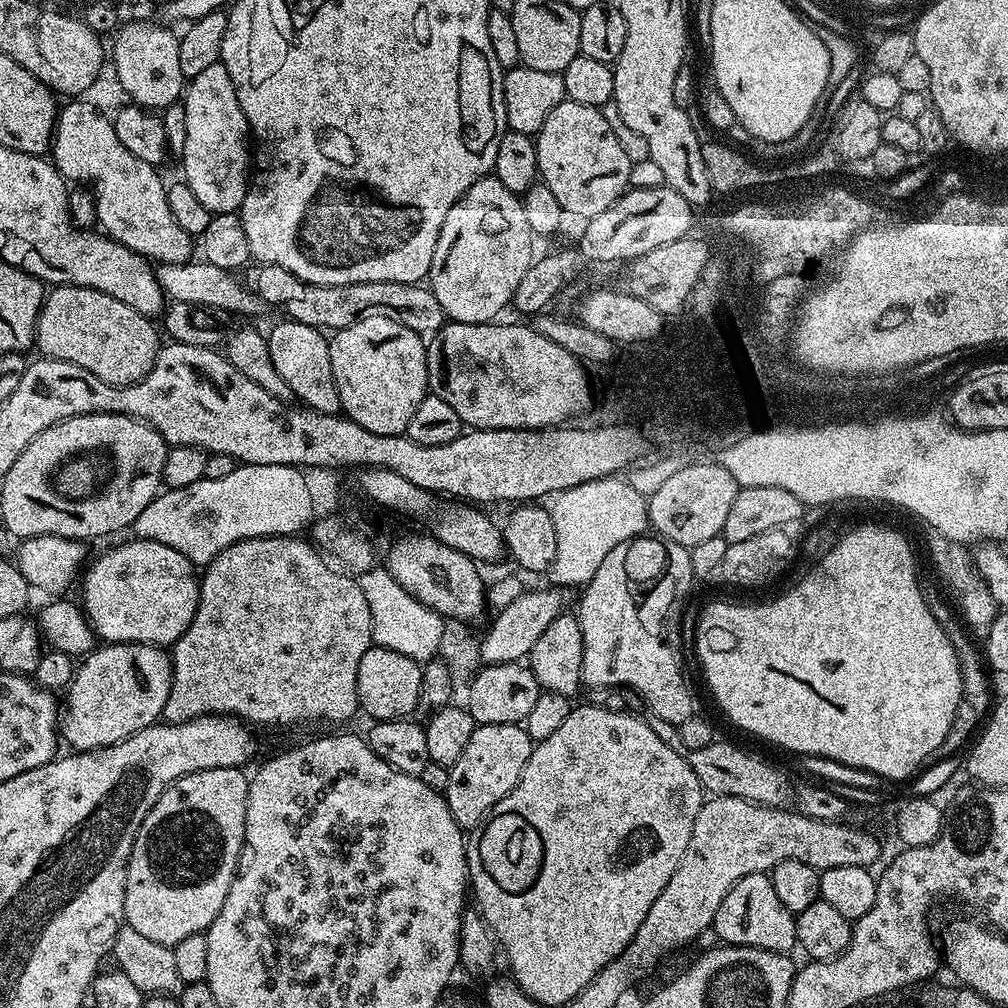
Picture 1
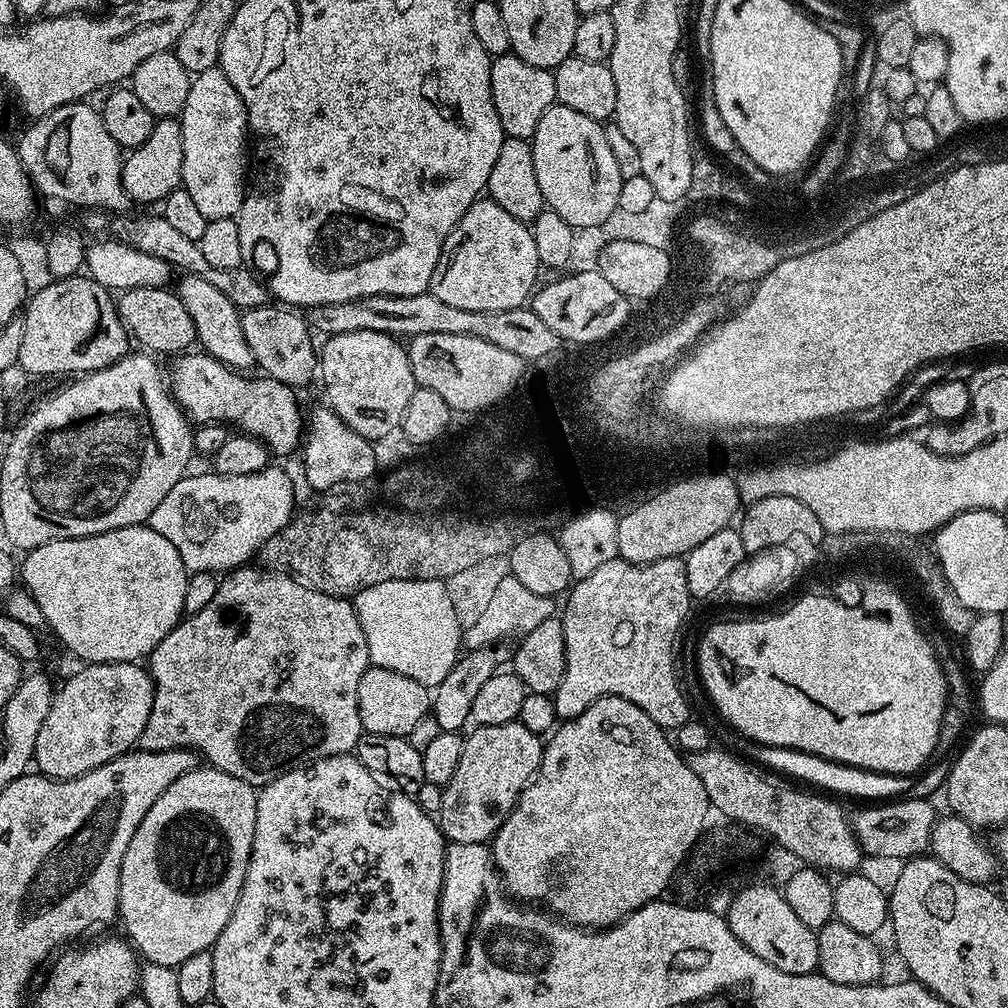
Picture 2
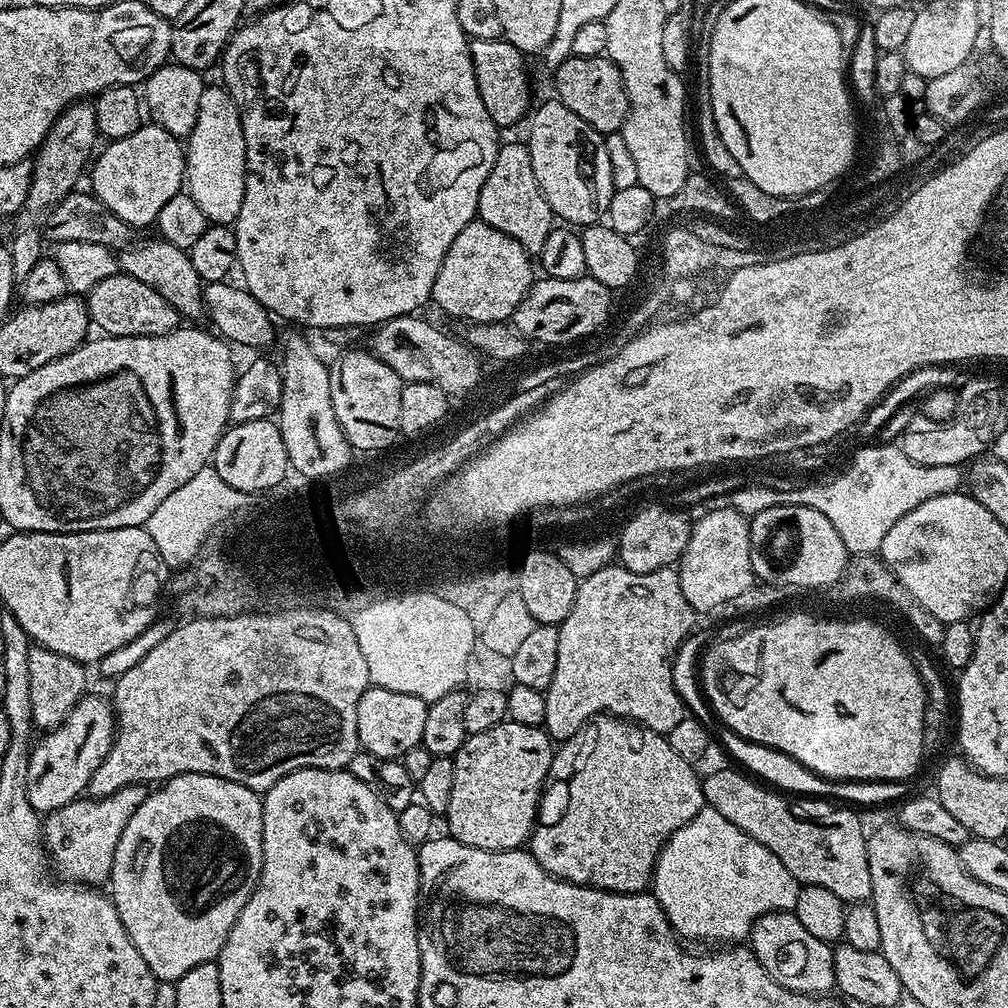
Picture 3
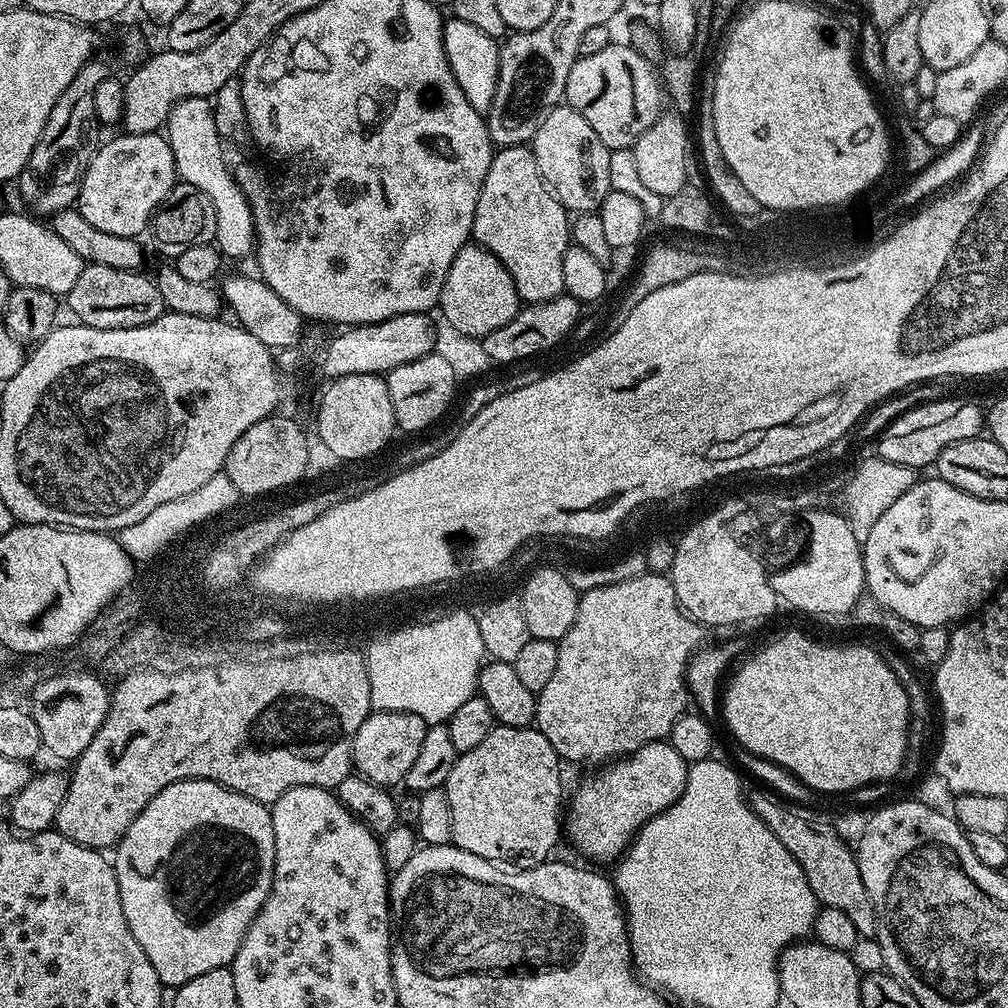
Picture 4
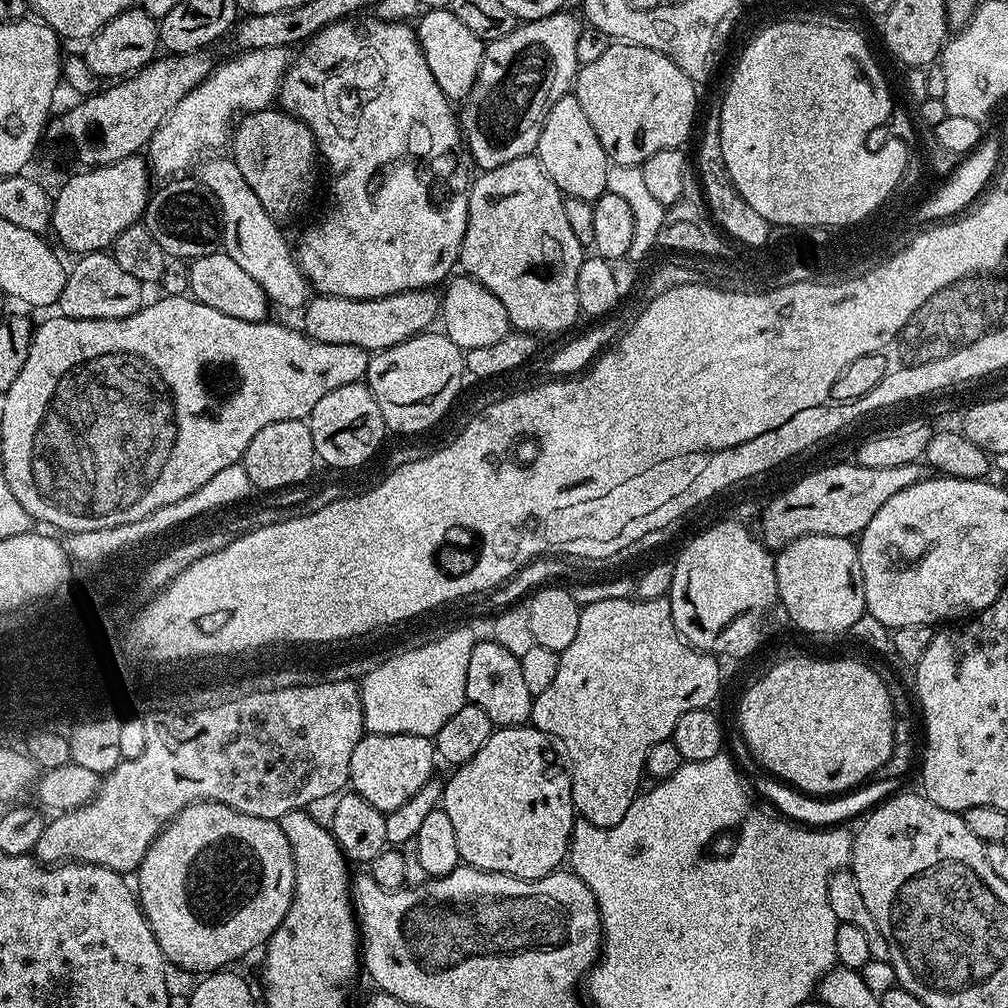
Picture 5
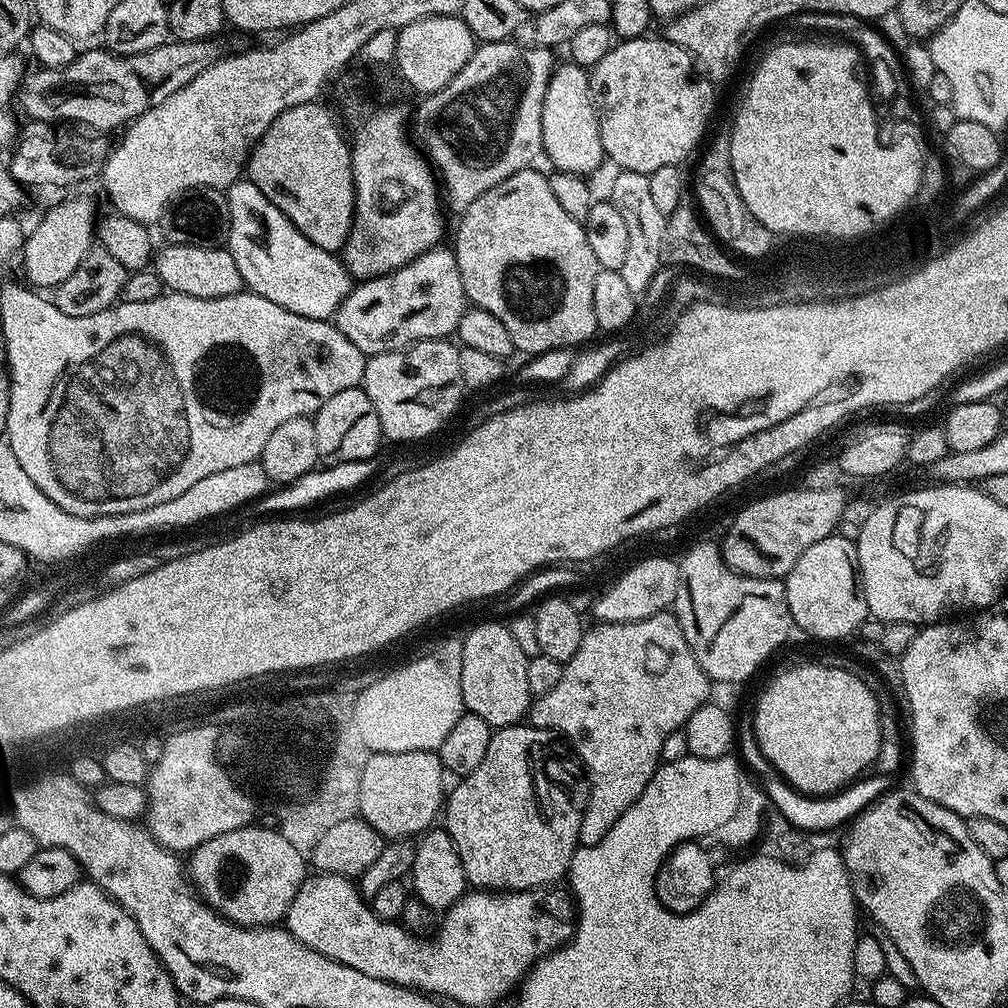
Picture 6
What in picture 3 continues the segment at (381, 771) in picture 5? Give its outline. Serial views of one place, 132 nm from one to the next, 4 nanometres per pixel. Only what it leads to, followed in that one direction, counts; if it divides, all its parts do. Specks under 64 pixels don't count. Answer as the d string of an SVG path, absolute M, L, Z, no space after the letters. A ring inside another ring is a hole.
M368 687L362 698L358 698L360 748L387 760L400 760L411 747L423 741L428 706L429 701L414 694L398 694L398 690Z

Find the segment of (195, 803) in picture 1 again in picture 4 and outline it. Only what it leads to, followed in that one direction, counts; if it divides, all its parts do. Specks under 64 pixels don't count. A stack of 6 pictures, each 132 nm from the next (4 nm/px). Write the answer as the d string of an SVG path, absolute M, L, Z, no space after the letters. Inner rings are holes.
M179 780L150 798L150 802L124 831L124 837L115 845L115 852L118 894L122 898L122 914L126 914L126 926L130 926L134 942L146 950L146 958L150 958L150 966L154 966L154 974L158 974L161 985L179 988L181 984L190 982L190 978L198 978L198 974L231 965L238 954L238 946L242 946L242 938L246 938L246 930L250 930L258 910L262 910L274 882L274 822L269 805L246 798L246 794L230 790L213 780Z

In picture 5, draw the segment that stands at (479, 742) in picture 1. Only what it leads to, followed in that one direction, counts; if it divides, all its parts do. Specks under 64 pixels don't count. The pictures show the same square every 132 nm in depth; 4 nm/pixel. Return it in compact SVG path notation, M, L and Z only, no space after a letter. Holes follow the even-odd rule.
M531 726L497 727L490 738L486 738L486 746L482 746L470 762L459 765L449 780L443 781L442 807L450 814L458 854L467 867L501 872L519 880L537 880L557 871L563 860L565 863L578 813L572 801L572 777L560 769L551 743L547 732Z

